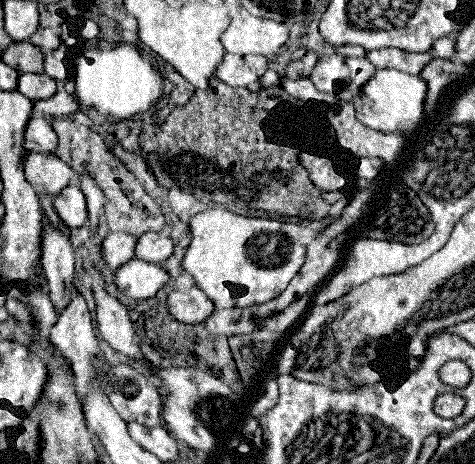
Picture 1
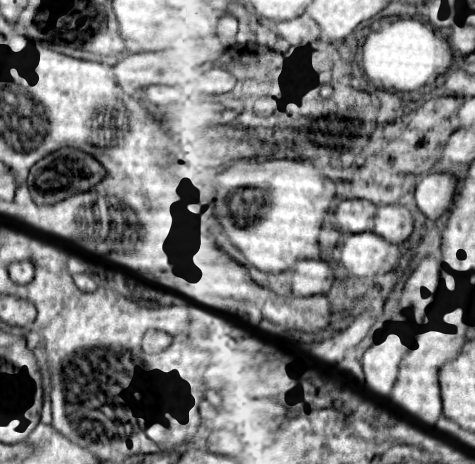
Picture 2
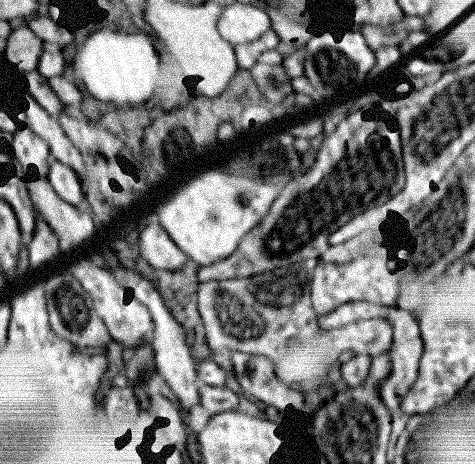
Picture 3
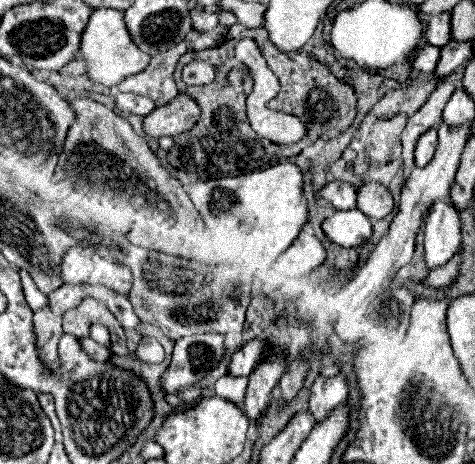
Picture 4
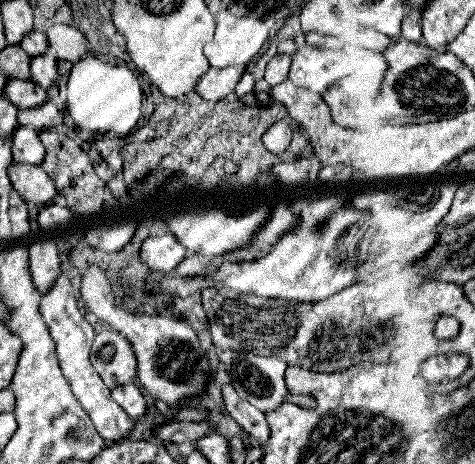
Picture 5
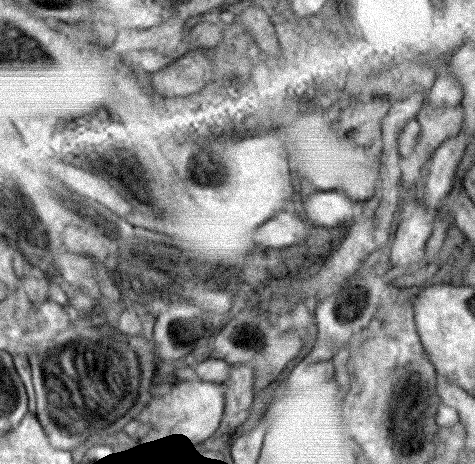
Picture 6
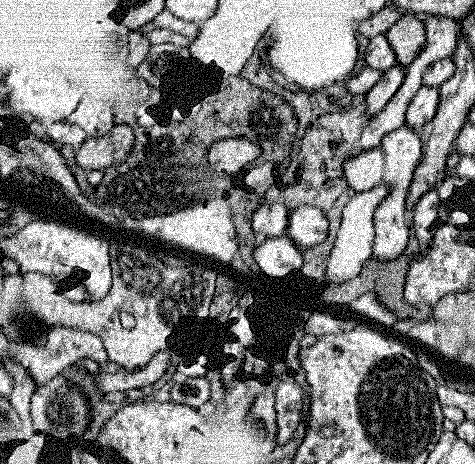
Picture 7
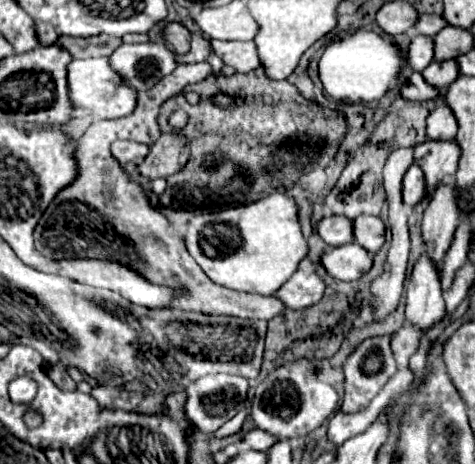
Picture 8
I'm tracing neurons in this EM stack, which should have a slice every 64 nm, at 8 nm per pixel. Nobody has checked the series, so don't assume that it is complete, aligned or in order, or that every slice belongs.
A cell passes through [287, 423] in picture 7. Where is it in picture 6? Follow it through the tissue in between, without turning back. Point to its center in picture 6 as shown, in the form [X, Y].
[307, 375]

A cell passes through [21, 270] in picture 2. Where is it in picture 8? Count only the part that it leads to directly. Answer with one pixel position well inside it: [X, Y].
[21, 390]

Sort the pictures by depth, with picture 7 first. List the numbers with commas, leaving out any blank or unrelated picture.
7, 3, 4, 6, 8, 1, 5, 2

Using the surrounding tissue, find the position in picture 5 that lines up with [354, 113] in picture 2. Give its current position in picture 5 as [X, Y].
[141, 165]

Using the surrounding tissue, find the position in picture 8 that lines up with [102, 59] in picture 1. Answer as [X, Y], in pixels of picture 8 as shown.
[380, 43]

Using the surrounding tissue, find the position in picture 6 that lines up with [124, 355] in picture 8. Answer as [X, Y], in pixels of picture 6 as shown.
[103, 269]

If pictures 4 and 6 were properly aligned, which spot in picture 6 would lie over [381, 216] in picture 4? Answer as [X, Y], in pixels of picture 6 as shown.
[356, 199]

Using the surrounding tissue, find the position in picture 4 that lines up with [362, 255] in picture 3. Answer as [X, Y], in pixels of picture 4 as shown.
[84, 240]

